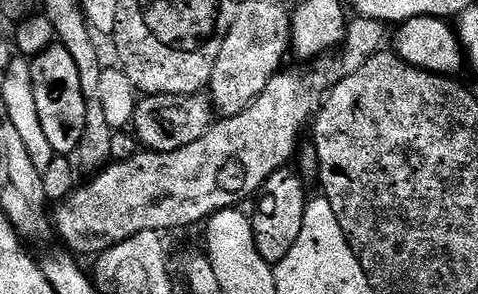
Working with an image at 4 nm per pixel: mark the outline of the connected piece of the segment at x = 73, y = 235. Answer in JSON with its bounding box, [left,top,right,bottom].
[53,18,386,257]

